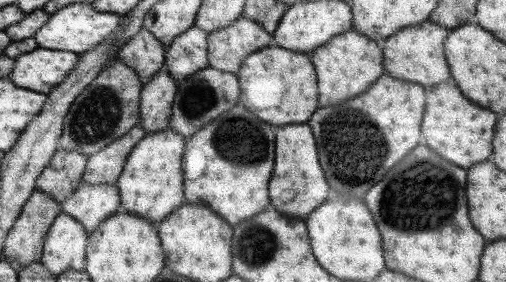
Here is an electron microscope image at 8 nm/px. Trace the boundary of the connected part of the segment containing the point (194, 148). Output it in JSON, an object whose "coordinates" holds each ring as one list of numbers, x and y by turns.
{"coordinates":[[240,104,226,109,212,122,202,125,185,140,183,148,181,169,184,202,214,211,231,227,264,211,270,206,267,184,274,164,274,140,274,127,258,120]]}

